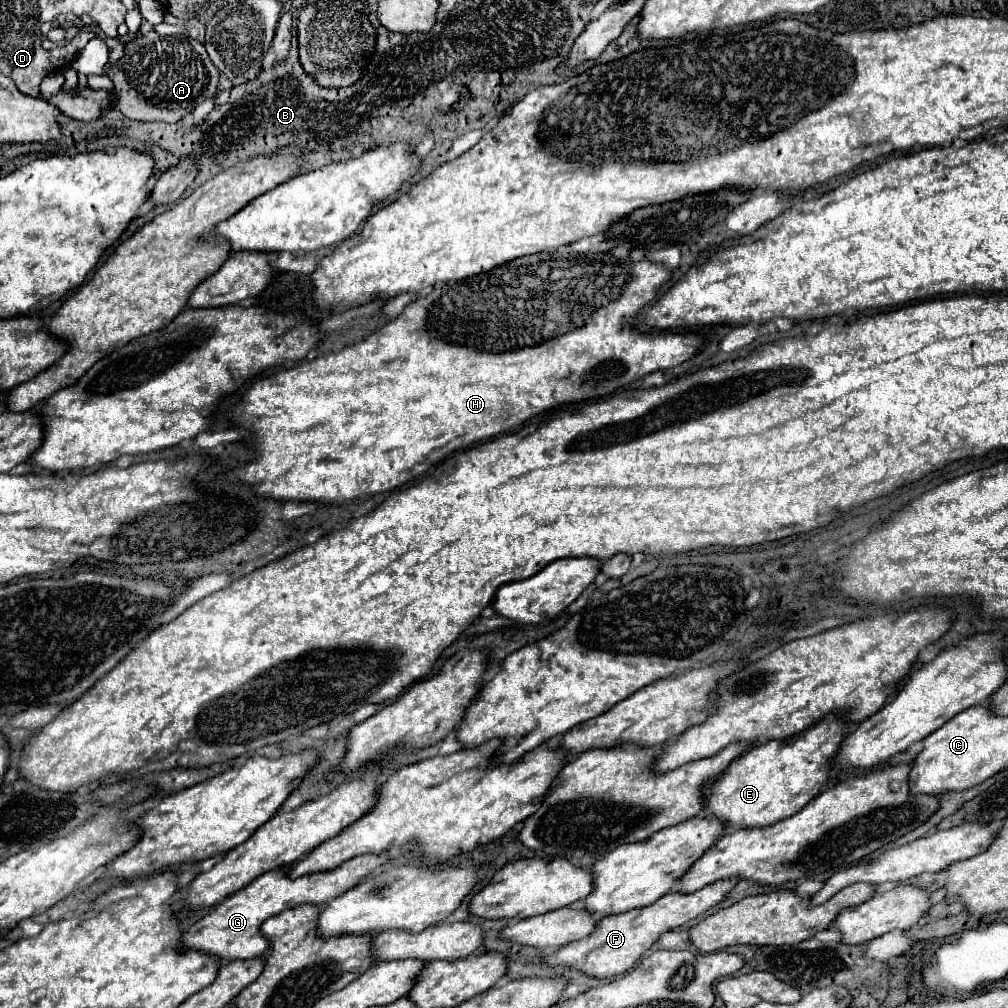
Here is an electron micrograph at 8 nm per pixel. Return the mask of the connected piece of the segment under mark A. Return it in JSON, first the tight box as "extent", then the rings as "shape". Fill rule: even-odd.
{"extent":[105,31,219,123],"shape":[[[151,31],[145,37],[129,43],[125,55],[105,67],[105,73],[115,83],[117,95],[113,107],[129,119],[179,123],[207,97],[219,93],[219,69],[211,63],[201,41],[183,35],[161,37]]]}

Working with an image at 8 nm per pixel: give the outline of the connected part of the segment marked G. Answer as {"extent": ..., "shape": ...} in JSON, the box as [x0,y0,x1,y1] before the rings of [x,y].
{"extent":[181,849,399,961],"shape":[[[391,849],[387,853],[379,855],[359,855],[353,857],[351,861],[339,865],[337,869],[323,871],[323,873],[311,873],[303,875],[299,879],[287,879],[285,869],[279,871],[269,871],[261,877],[257,877],[253,883],[243,887],[241,891],[233,893],[231,897],[223,899],[211,913],[207,913],[203,919],[199,919],[195,925],[191,925],[183,935],[181,935],[181,945],[191,951],[199,951],[205,955],[213,955],[219,961],[247,961],[263,955],[267,951],[267,939],[259,933],[259,927],[263,921],[269,917],[275,917],[287,909],[299,907],[299,905],[323,905],[337,895],[345,893],[353,885],[357,885],[365,875],[381,867],[387,859],[399,857],[399,849]]]}

